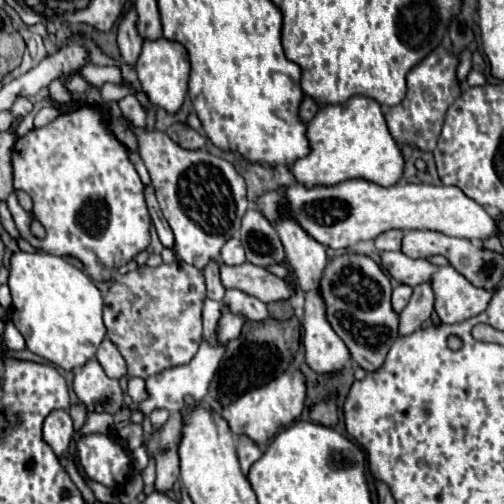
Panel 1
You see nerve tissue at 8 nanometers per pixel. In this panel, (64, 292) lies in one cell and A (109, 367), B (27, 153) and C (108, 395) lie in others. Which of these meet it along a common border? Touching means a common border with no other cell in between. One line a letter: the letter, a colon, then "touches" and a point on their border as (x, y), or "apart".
A: touches (99, 345)
B: touches (52, 253)
C: touches (84, 363)

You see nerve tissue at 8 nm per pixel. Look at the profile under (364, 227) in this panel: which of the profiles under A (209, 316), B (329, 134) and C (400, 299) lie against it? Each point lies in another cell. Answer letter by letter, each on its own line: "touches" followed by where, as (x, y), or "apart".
A: apart
B: touches (345, 180)
C: apart

